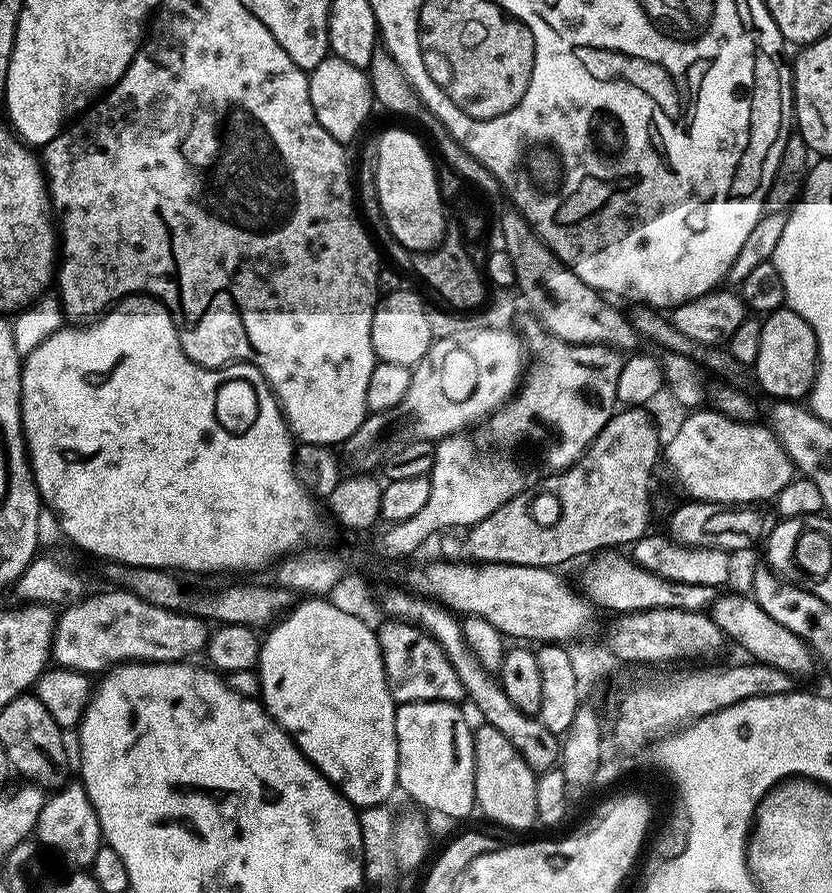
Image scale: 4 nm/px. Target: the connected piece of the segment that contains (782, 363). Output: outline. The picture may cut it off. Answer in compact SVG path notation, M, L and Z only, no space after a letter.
M785 306L763 317L762 346L758 346L754 380L762 391L769 392L769 397L790 401L807 397L816 380L816 362L814 330L800 315Z

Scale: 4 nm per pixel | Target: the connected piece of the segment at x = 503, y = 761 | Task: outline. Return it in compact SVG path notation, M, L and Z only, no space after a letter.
M481 723L479 727L472 733L476 808L484 811L486 819L493 820L504 828L528 828L531 824L535 825L534 790L537 773L524 761L522 754L510 746L510 738L504 737L489 724Z

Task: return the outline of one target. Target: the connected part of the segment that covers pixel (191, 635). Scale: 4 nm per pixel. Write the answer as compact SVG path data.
M127 590L116 591L120 592L85 595L57 615L50 656L59 667L87 674L103 674L109 668L125 662L184 662L195 657L192 656L195 652L203 653L207 649L210 628L201 617L180 610L159 608Z

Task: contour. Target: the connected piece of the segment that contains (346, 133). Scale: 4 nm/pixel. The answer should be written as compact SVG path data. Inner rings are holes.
M329 55L317 68L311 69L308 93L318 122L341 142L348 142L348 139L363 126L364 119L371 114L372 108L374 109L372 85L367 71L352 68L350 62L342 62L342 58L334 55Z

